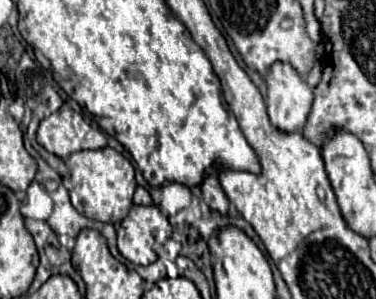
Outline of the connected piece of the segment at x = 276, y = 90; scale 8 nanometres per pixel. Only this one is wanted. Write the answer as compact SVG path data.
M276 61L268 75L268 117L274 127L280 131L296 131L300 129L312 107L312 89L300 79L298 71L290 63Z

